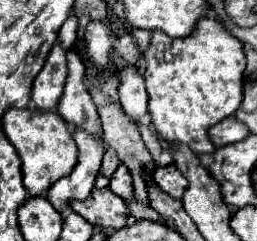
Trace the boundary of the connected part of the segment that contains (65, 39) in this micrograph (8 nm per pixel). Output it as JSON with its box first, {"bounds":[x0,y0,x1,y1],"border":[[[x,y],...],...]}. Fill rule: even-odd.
{"bounds":[58,16,78,50],"border":[[[70,16],[70,18],[64,22],[64,26],[60,28],[60,32],[58,32],[58,42],[60,42],[66,50],[74,46],[76,28],[78,28],[78,20],[76,20],[76,16]]]}

